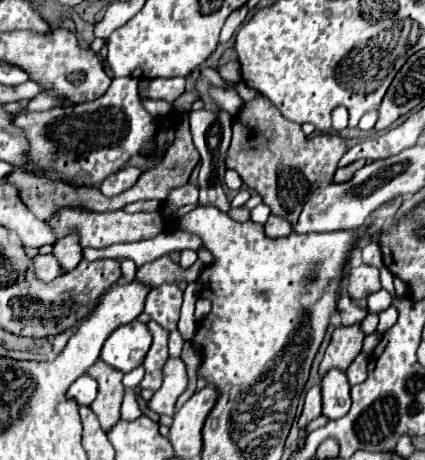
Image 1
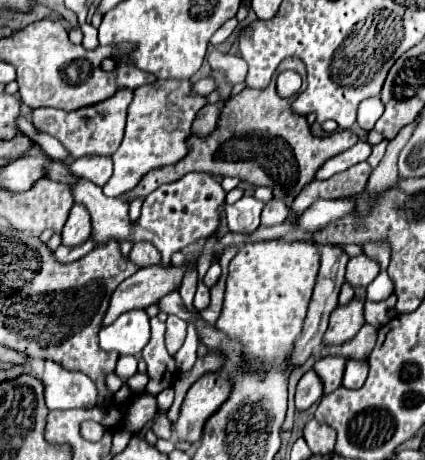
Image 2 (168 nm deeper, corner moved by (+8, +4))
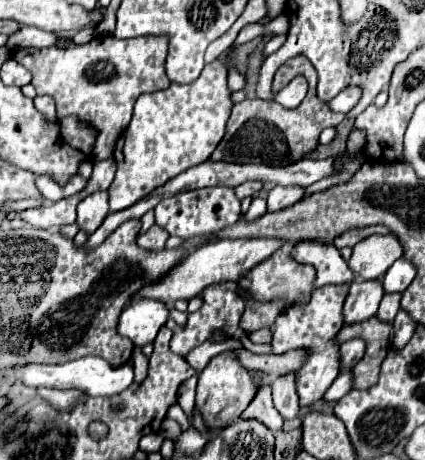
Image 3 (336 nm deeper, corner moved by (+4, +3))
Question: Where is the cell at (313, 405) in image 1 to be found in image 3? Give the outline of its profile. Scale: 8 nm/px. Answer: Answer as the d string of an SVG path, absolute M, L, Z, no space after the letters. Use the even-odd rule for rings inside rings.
M326 285L312 291L312 299L304 309L290 307L282 311L274 323L274 335L272 335L272 347L274 353L286 353L290 349L306 347L310 349L310 357L306 365L298 371L298 397L300 407L312 407L316 401L324 397L332 381L338 377L338 343L334 343L336 333L342 329L342 303L348 295L348 285Z

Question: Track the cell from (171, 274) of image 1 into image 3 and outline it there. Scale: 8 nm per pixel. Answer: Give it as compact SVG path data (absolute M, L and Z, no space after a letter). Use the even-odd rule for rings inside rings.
M152 225L144 235L138 237L138 247L146 249L146 251L162 251L166 245L168 233L164 233L164 229L160 229L158 225Z

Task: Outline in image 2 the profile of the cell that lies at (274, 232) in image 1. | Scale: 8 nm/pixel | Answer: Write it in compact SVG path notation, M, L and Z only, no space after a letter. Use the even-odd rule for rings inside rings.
M270 200L264 210L262 210L262 224L272 226L272 224L282 224L288 218L288 206L280 200Z

